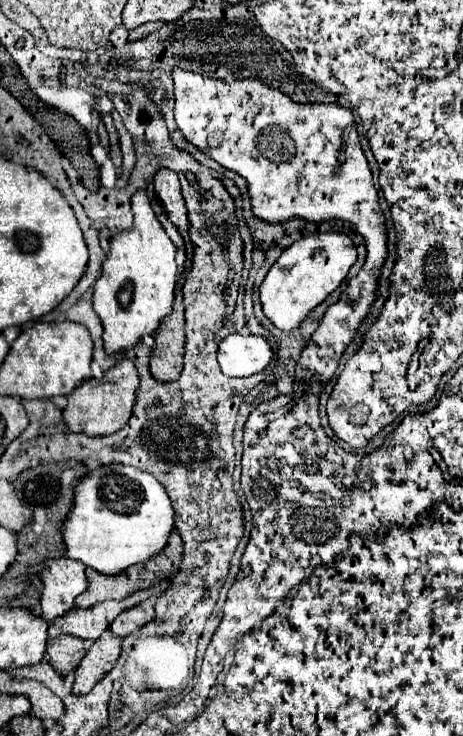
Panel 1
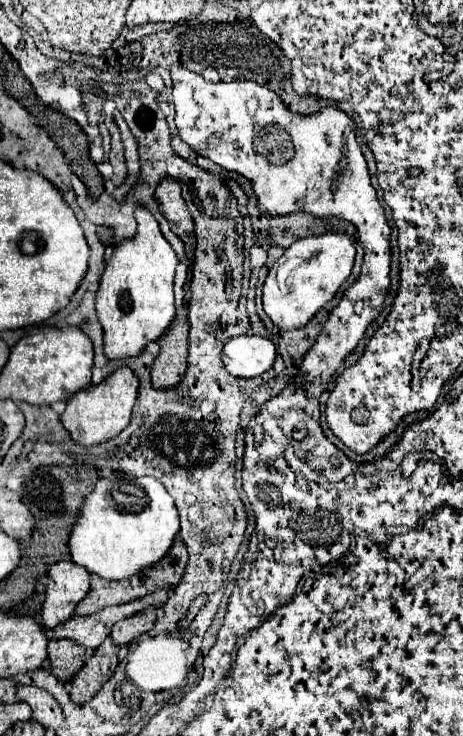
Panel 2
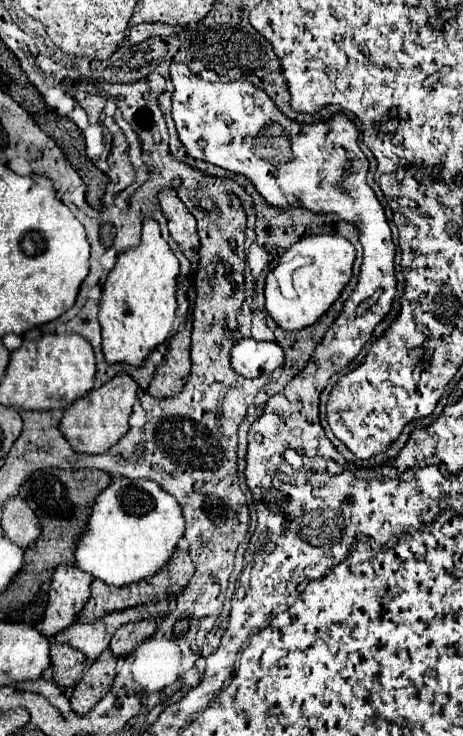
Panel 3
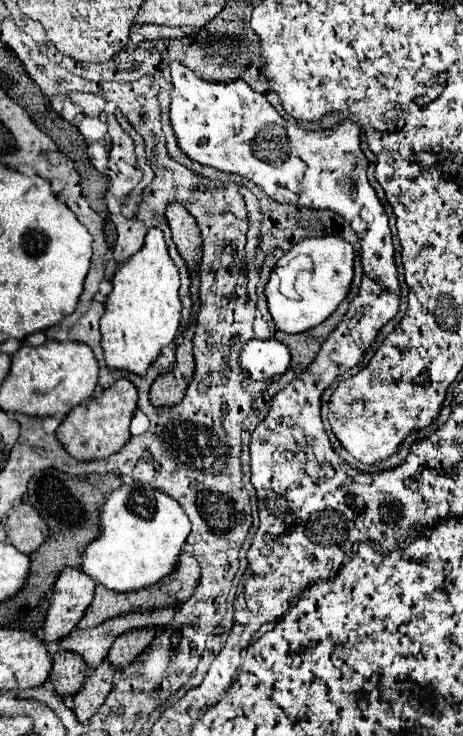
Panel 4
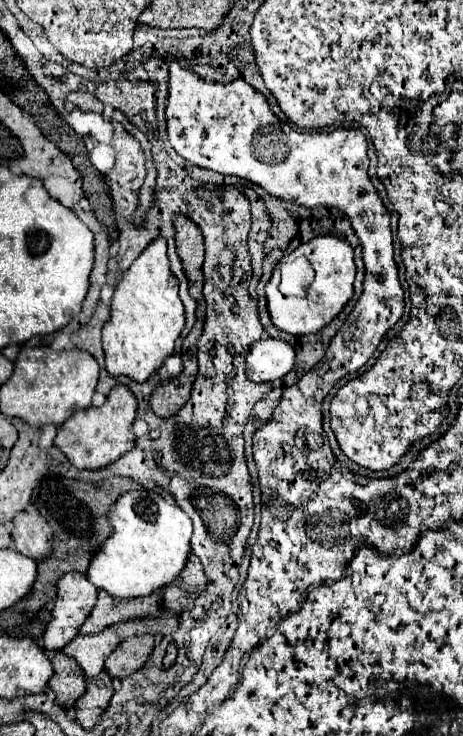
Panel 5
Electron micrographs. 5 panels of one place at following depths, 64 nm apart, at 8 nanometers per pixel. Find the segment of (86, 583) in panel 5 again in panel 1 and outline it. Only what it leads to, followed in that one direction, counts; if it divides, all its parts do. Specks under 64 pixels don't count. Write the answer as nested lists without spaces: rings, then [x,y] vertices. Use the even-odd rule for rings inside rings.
[[[70,558],[48,560],[42,568],[42,618],[52,622],[74,608],[74,598],[86,590],[84,564]]]

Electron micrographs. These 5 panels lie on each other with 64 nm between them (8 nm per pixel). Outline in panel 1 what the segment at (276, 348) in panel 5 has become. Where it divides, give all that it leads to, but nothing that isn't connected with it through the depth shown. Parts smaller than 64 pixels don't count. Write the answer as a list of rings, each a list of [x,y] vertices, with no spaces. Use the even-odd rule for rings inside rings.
[[[230,334],[220,342],[218,364],[226,376],[252,376],[270,364],[272,350],[262,336]]]

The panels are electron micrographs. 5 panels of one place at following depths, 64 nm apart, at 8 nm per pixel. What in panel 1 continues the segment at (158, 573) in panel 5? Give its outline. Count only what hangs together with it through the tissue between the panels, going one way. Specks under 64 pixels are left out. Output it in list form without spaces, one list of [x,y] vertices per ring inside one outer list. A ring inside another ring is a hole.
[[[102,464],[96,470],[92,470],[88,476],[80,478],[80,482],[76,484],[74,504],[64,520],[62,538],[66,544],[68,558],[80,560],[82,564],[102,574],[118,574],[128,566],[146,562],[148,558],[158,554],[168,542],[172,528],[174,528],[174,510],[170,498],[164,486],[154,476],[140,472],[140,468],[132,468],[124,464]]]

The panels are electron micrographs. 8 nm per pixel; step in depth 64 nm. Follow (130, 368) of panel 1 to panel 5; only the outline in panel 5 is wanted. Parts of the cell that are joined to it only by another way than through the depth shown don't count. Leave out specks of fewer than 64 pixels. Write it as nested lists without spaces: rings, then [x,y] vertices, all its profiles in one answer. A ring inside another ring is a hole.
[[[118,384],[106,396],[106,402],[100,408],[90,406],[86,410],[74,412],[70,420],[66,420],[66,424],[58,428],[54,444],[66,454],[66,458],[76,468],[102,468],[134,446],[132,434],[134,418],[136,418],[136,396],[130,392],[126,384]]]

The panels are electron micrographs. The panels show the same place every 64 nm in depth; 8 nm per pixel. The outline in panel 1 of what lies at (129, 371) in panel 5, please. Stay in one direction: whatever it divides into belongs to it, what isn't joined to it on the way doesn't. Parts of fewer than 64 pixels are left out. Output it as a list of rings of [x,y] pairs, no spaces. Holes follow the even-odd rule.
[[[144,190],[132,196],[134,226],[110,238],[110,252],[102,264],[102,274],[94,284],[94,310],[104,324],[104,350],[114,354],[132,348],[144,334],[154,334],[164,316],[172,312],[176,286],[176,246],[158,222]]]

